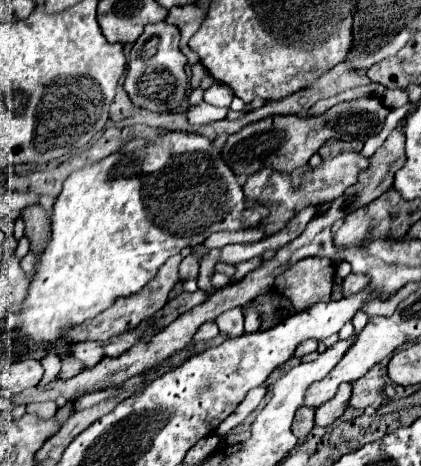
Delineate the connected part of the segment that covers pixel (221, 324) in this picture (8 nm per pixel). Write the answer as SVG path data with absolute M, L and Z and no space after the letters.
M234 308L234 310L226 310L216 318L216 324L220 328L222 334L226 334L228 338L238 338L244 334L244 314L242 308Z

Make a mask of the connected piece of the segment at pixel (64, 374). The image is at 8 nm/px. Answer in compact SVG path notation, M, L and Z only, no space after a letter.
M64 358L62 360L62 370L60 370L60 374L58 374L58 378L72 378L72 376L76 376L78 372L80 372L80 368L82 368L82 364L76 360L76 358Z

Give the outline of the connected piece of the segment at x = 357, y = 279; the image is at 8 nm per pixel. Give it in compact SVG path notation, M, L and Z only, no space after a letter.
M348 274L344 284L342 284L342 294L344 296L354 296L356 292L362 292L368 284L368 278L366 276L360 276L360 274Z

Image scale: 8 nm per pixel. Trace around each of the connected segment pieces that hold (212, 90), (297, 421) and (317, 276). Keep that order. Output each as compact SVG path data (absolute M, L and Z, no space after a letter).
M220 82L212 84L212 86L204 92L204 102L214 104L214 106L230 106L232 98L234 98L232 88L228 88L226 84L220 84Z
M304 406L302 410L296 412L296 418L294 418L294 424L292 424L292 432L296 438L306 438L308 432L312 430L314 426L314 408L308 408Z
M310 256L298 260L292 268L286 268L276 276L274 290L286 296L300 312L318 302L328 302L334 280L334 264L328 258Z

